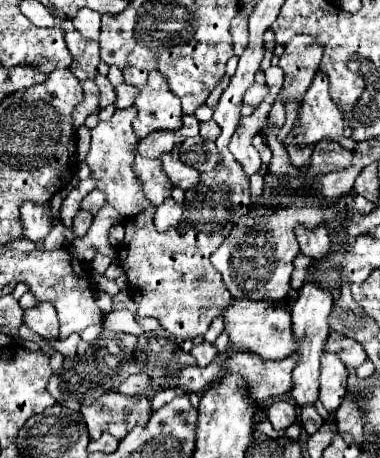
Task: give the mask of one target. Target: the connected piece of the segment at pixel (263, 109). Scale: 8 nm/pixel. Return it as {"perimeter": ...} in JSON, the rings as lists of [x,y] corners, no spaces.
{"perimeter":[[[274,92],[268,94],[268,98],[254,110],[252,116],[248,116],[246,120],[242,118],[240,124],[238,124],[238,128],[236,128],[236,132],[234,132],[234,136],[232,136],[232,140],[230,140],[230,152],[232,152],[234,158],[242,164],[242,168],[244,168],[244,172],[246,172],[246,178],[252,178],[252,176],[260,170],[260,166],[262,166],[260,154],[258,154],[256,148],[252,146],[252,138],[254,138],[258,132],[262,132],[264,118],[268,116],[274,98],[276,98]]]}

